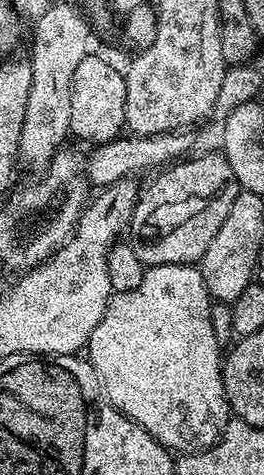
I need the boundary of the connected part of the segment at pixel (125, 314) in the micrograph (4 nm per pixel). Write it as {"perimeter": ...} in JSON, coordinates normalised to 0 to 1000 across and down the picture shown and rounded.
{"perimeter":[[[742,556],[723,558],[587,558],[553,564],[542,579],[542,596],[511,604],[511,613],[466,613],[428,617],[413,629],[413,644],[390,655],[390,672],[375,672],[375,688],[345,697],[345,714],[330,728],[330,756],[352,766],[352,779],[367,796],[383,800],[383,815],[398,821],[398,834],[417,848],[470,876],[489,878],[519,895],[542,897],[621,945],[636,945],[670,958],[705,954],[750,954],[792,945],[837,920],[852,893],[875,882],[867,851],[852,838],[852,817],[837,796],[845,766],[845,731],[822,716],[814,693],[799,688],[799,655],[792,644],[799,627],[784,604],[769,596],[769,579]]]}

